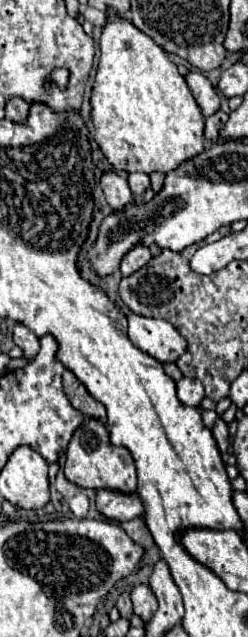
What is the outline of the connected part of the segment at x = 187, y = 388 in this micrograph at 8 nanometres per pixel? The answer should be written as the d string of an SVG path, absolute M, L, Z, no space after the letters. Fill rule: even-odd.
M182 377L178 383L176 383L176 389L178 389L178 399L182 401L182 405L190 405L190 407L198 407L200 401L204 399L204 387L198 379L188 379L188 377Z

